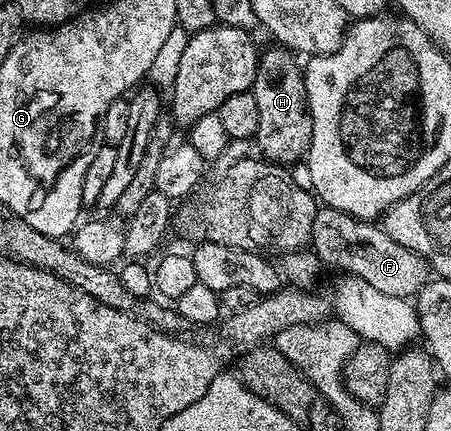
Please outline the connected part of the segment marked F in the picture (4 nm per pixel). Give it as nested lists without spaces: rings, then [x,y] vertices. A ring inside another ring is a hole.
[[[334,207],[318,208],[310,244],[319,263],[329,264],[341,270],[341,273],[361,279],[391,297],[412,298],[431,277],[431,268],[426,260],[392,240],[384,228],[335,210]]]

